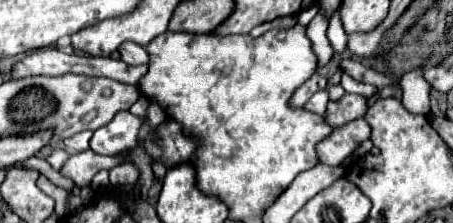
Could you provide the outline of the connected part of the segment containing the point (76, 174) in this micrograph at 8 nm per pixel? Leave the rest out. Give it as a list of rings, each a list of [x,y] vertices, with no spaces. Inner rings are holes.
[[[91,149],[89,151],[83,151],[83,153],[75,153],[71,155],[65,165],[61,167],[61,173],[65,177],[71,177],[75,181],[77,187],[87,187],[91,177],[101,171],[101,169],[113,169],[121,163],[129,163],[129,159],[125,159],[123,155],[115,155],[115,157],[103,157],[103,155],[97,155],[93,153]]]

